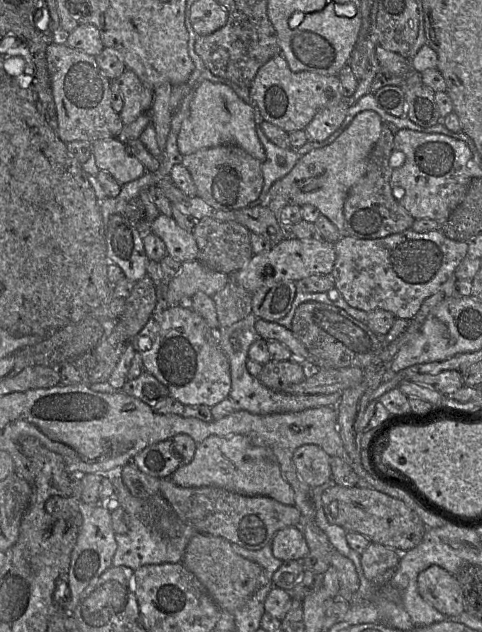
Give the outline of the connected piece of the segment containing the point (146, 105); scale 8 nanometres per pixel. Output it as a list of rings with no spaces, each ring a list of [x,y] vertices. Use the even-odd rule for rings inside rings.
[[[126,69],[115,81],[123,96],[119,115],[124,125],[131,124],[142,114],[150,114],[154,91],[144,85],[134,71]]]

